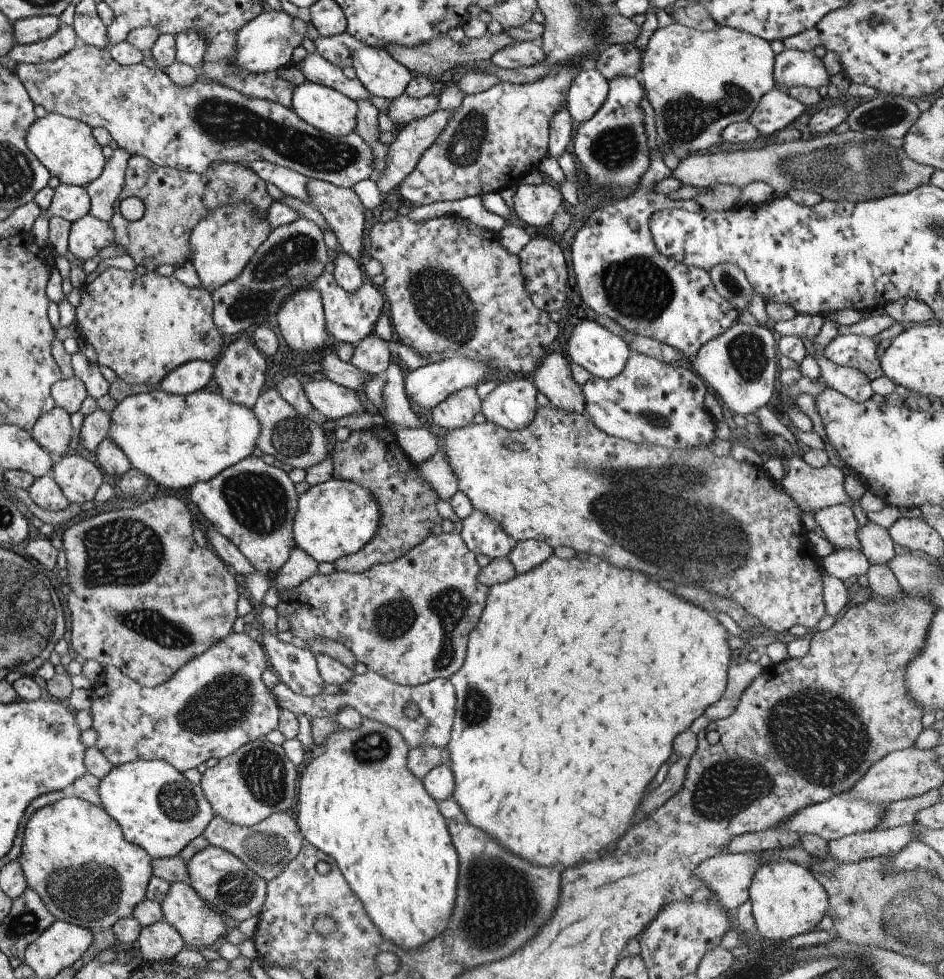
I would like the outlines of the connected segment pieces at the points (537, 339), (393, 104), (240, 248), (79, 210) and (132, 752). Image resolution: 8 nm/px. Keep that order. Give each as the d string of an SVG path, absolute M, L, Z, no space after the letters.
M397 215L389 222L375 222L369 228L369 243L364 246L365 259L377 260L381 264L381 274L385 281L382 284L383 294L389 300L389 312L391 313L391 324L397 334L398 341L409 346L415 353L422 357L428 354L443 354L443 352L457 352L465 358L471 360L481 360L481 362L494 362L499 370L508 370L518 377L530 377L533 370L541 359L549 352L549 346L557 332L557 323L549 319L548 313L539 310L529 300L529 294L523 288L523 276L519 270L518 255L509 254L499 242L498 235L490 230L480 229L467 219L455 215L440 215L439 217L426 220L425 222L411 222L405 215Z
M403 93L401 96L391 99L385 114L389 116L389 120L393 124L399 124L402 127L411 120L433 114L438 109L438 101L438 97L433 94L423 96L423 98L411 98Z
M239 202L237 206L217 206L205 218L201 218L189 234L189 248L194 257L194 265L201 288L210 293L226 282L233 280L251 260L252 253L269 236L271 226L266 218L257 216L257 210L251 202Z
M59 183L54 188L47 210L40 211L45 220L59 216L72 223L89 212L89 197L84 187Z
M231 631L225 638L214 642L209 650L188 660L163 684L144 687L123 676L119 669L105 666L101 677L89 690L92 720L89 728L96 732L94 747L107 758L112 766L119 766L137 759L167 762L177 772L196 768L208 758L225 758L239 746L277 729L282 711L267 690L261 675L267 668L266 654L262 646L247 634Z

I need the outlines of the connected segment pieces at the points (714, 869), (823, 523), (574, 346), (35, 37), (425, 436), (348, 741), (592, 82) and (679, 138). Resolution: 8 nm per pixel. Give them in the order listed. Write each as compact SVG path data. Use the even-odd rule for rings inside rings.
M719 853L699 862L693 874L711 890L713 899L733 912L748 900L749 884L759 864L758 853Z
M849 504L829 505L821 508L813 514L815 526L827 542L837 548L851 548L860 550L857 540L857 521L853 517L853 511Z
M583 320L577 323L572 328L566 345L566 357L571 363L581 366L590 376L605 380L610 380L619 374L626 366L627 358L631 356L631 349L623 338L611 334L609 330L593 320Z
M33 16L12 21L15 45L28 45L49 38L57 32L60 20L57 16Z
M419 425L398 430L394 437L402 452L415 464L425 462L439 450L438 437Z
M361 718L361 724L355 730L338 727L335 732L329 733L324 737L321 747L323 752L318 756L314 755L311 761L301 771L299 786L297 790L297 813L295 813L295 824L304 838L304 842L309 843L321 852L331 856L345 878L347 886L358 898L365 908L367 918L373 922L373 926L379 930L379 934L389 940L393 946L399 946L401 950L417 950L429 942L431 938L441 934L447 928L447 920L453 910L455 902L455 890L457 888L457 876L459 876L459 863L456 850L452 845L443 816L437 809L437 803L425 792L421 780L415 778L406 766L408 746L401 734L381 722Z
M586 66L575 75L567 91L565 107L573 122L590 119L606 100L608 82L594 67Z
M678 23L657 28L642 52L640 73L642 88L655 114L658 141L667 144L679 160L686 153L701 152L720 144L723 130L732 123L747 121L763 94L774 88L774 56L767 41L727 26L717 26L711 31L699 31Z

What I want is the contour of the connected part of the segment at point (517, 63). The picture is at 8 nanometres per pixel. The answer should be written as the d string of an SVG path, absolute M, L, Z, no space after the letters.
M517 41L497 50L490 60L499 68L511 70L541 64L545 60L545 54L534 41Z

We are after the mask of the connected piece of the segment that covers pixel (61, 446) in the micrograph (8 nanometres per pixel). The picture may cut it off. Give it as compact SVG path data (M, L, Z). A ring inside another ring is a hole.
M54 406L37 417L29 434L43 450L62 456L69 451L71 416L65 410Z

